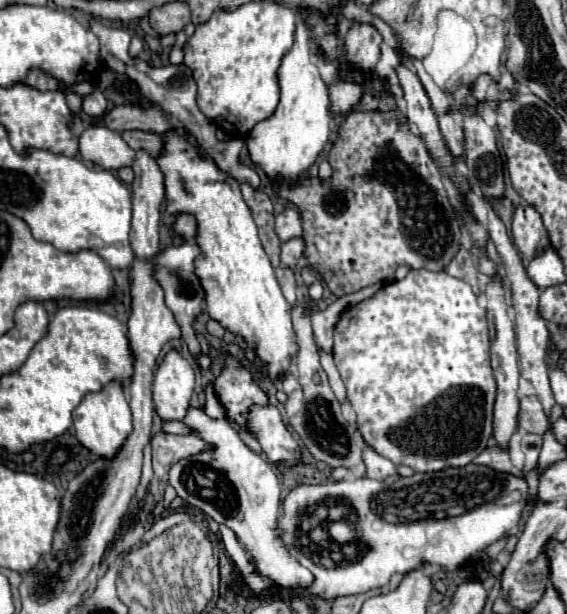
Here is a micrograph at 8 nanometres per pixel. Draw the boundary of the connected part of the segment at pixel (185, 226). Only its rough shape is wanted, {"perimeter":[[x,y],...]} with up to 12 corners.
{"perimeter":[[179,214],[171,228],[185,242],[197,234],[195,218]]}

